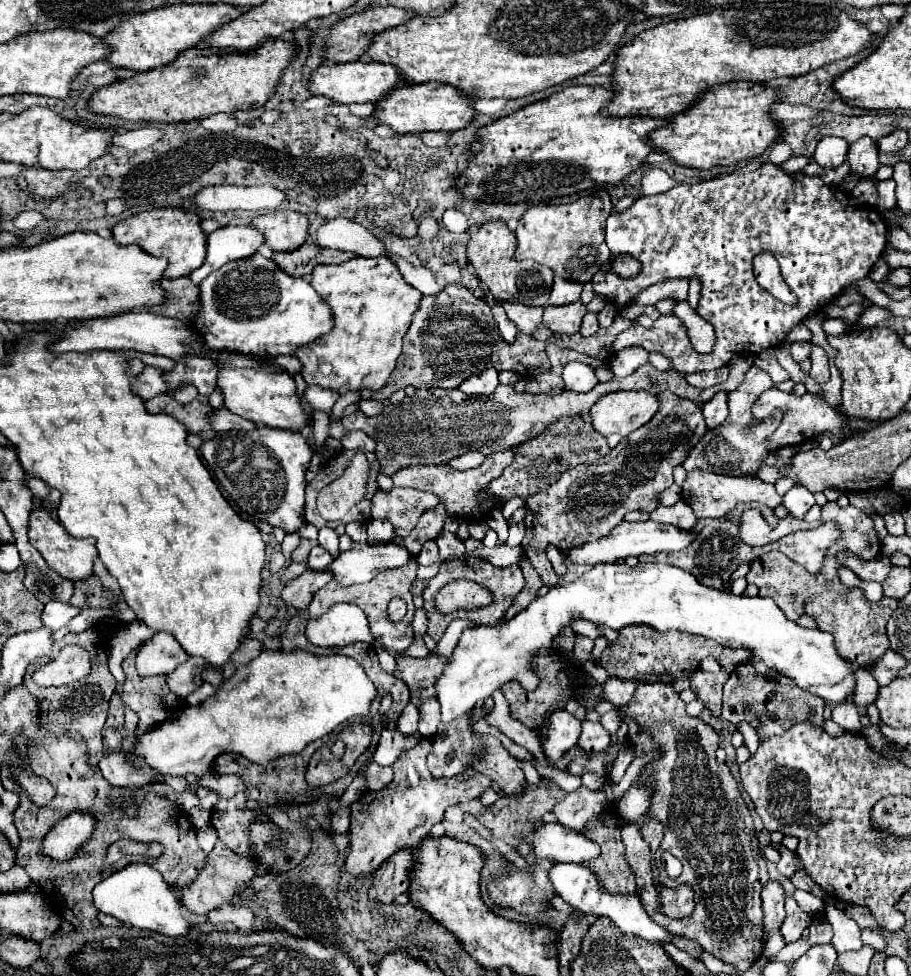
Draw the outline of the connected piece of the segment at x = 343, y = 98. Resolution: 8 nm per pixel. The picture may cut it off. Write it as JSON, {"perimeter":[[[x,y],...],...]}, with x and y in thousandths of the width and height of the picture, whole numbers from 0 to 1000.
{"perimeter":[[[380,64],[380,66],[353,66],[349,68],[340,82],[338,92],[345,98],[356,98],[367,107],[389,107],[389,105],[411,105],[424,98],[430,90],[441,86],[439,74],[428,66],[413,66],[413,64]]]}

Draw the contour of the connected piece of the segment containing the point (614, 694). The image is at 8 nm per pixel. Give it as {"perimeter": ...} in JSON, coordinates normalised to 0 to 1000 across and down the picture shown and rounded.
{"perimeter":[[[667,695],[659,705],[661,705],[661,713],[663,717],[672,719],[676,725],[685,723],[687,719],[692,719],[696,707],[698,707],[698,699],[692,697],[678,697],[678,695]]]}

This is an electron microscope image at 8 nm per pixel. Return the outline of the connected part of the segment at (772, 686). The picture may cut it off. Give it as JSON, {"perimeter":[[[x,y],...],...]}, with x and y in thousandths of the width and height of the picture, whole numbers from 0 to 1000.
{"perimeter":[[[808,684],[797,703],[795,703],[795,721],[790,736],[810,742],[814,738],[830,744],[830,740],[836,740],[839,754],[850,754],[863,750],[874,740],[889,740],[891,744],[902,746],[905,744],[905,717],[898,713],[891,713],[889,709],[874,705],[874,699],[869,699],[863,693],[854,693],[854,689],[843,686],[839,693],[832,693],[828,686],[821,691],[812,691],[812,684]]]}

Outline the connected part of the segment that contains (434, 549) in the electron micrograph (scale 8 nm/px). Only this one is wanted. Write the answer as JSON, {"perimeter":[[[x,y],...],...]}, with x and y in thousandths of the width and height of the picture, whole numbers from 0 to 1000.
{"perimeter":[[[476,553],[468,555],[468,559],[463,559],[463,564],[461,564],[461,568],[459,568],[457,574],[459,574],[459,578],[463,578],[463,580],[479,578],[479,574],[481,574],[481,559],[479,559],[479,555],[476,555]]]}

